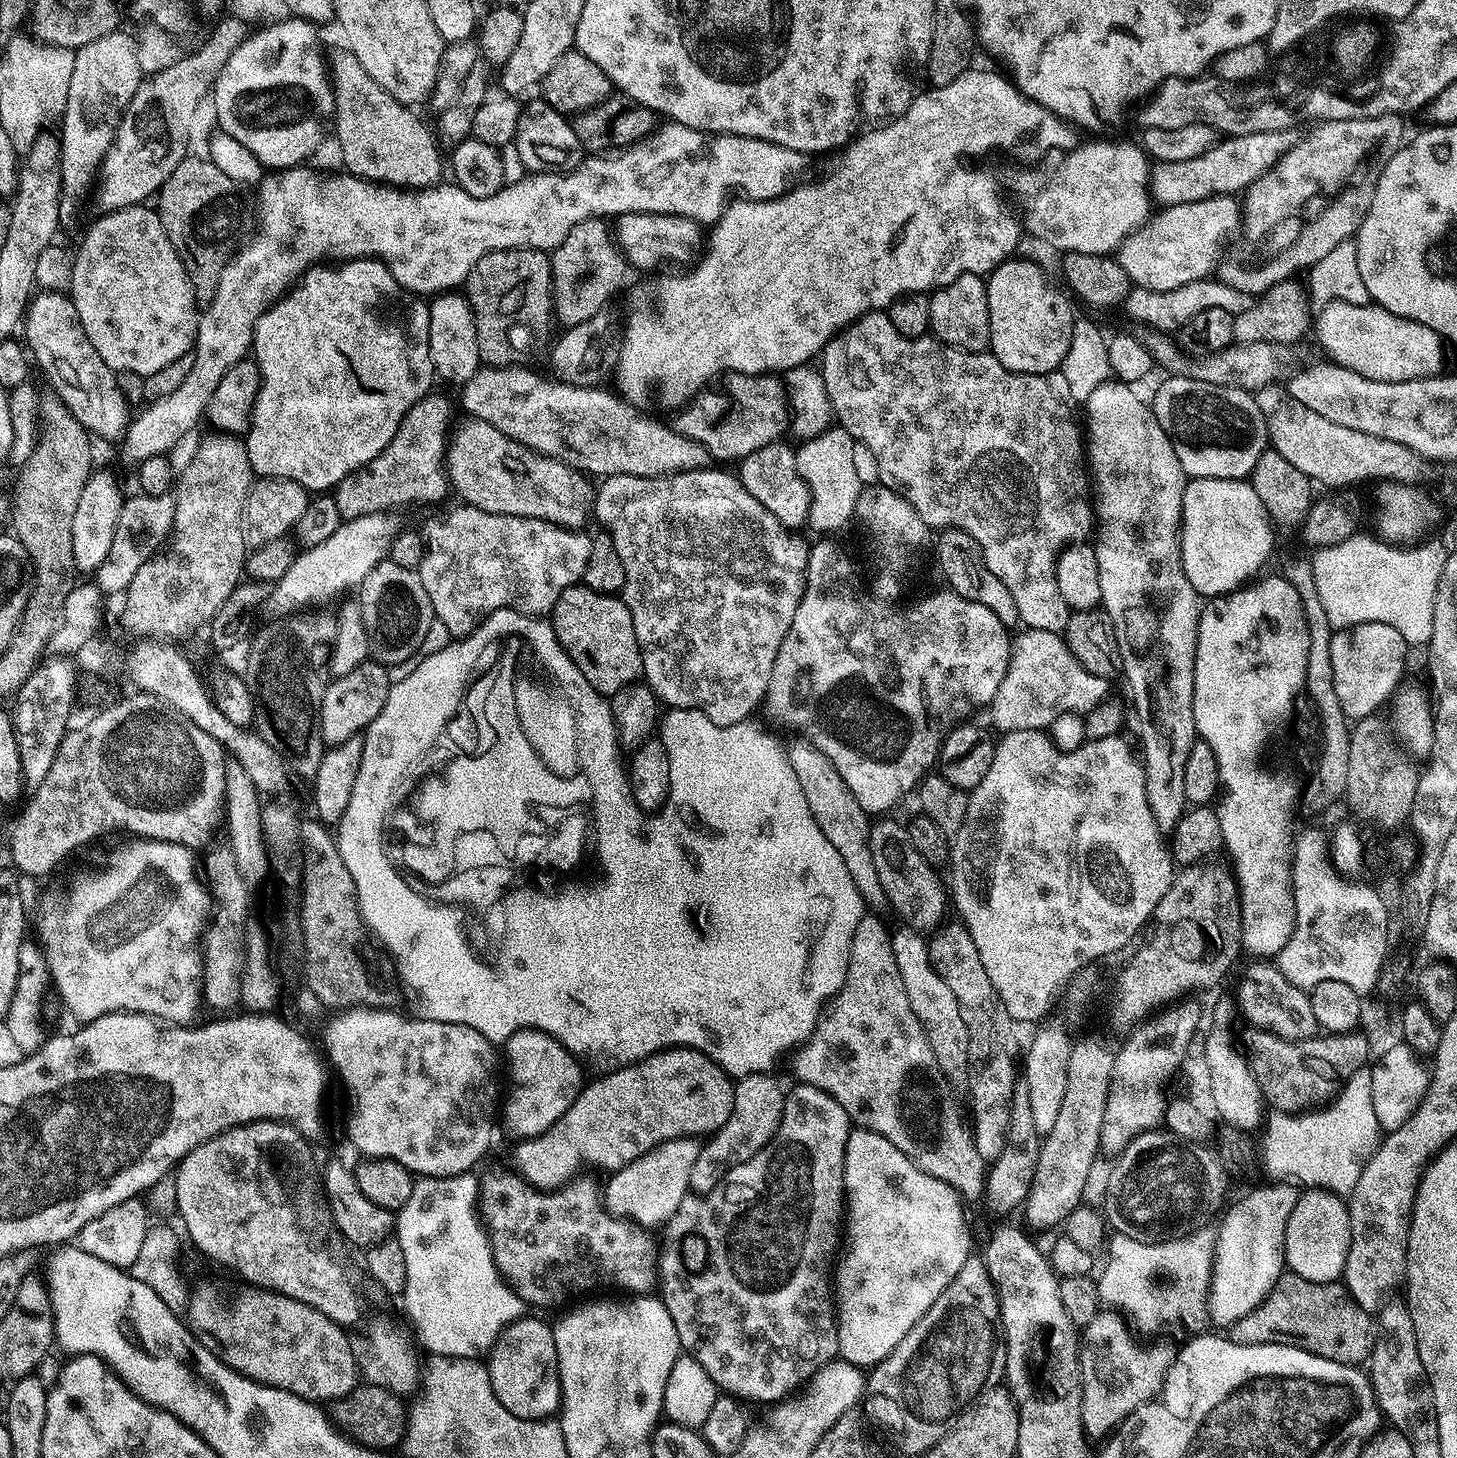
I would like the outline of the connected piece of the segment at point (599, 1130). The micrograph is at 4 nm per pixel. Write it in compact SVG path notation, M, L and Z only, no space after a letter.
M670 1048L668 1051L656 1052L652 1056L647 1056L645 1060L639 1060L637 1064L626 1064L622 1068L609 1071L607 1074L601 1075L601 1080L596 1080L593 1084L585 1083L581 1088L577 1097L574 1098L573 1104L568 1110L552 1126L550 1126L540 1136L532 1139L521 1139L516 1149L512 1152L512 1160L516 1163L515 1171L520 1179L531 1184L537 1190L555 1190L563 1188L569 1182L575 1181L581 1174L580 1168L601 1168L604 1174L617 1172L619 1168L624 1168L630 1162L634 1162L638 1158L642 1158L650 1150L654 1150L659 1144L665 1144L671 1140L686 1140L689 1138L701 1138L709 1132L715 1134L721 1129L725 1122L732 1116L732 1107L736 1101L736 1090L734 1087L733 1077L723 1072L716 1063L706 1054L700 1053L693 1048Z

